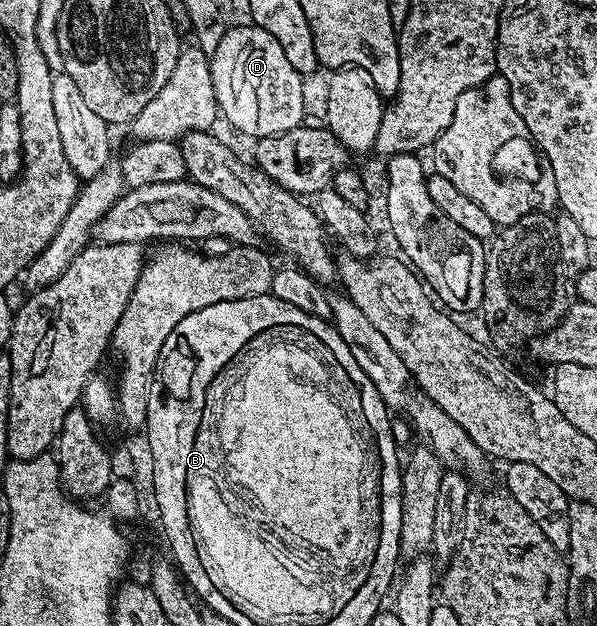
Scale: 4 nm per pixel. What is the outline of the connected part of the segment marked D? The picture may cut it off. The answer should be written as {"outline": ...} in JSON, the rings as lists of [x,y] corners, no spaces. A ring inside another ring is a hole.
{"outline":[[[250,22],[245,23],[239,28],[227,27],[224,38],[220,38],[216,50],[208,56],[218,111],[223,121],[227,120],[236,131],[243,132],[246,136],[261,138],[284,134],[303,123],[302,115],[306,112],[306,92],[302,89],[304,77],[292,70],[292,62],[288,62],[280,42],[276,42],[276,38],[268,34],[268,30]]]}

